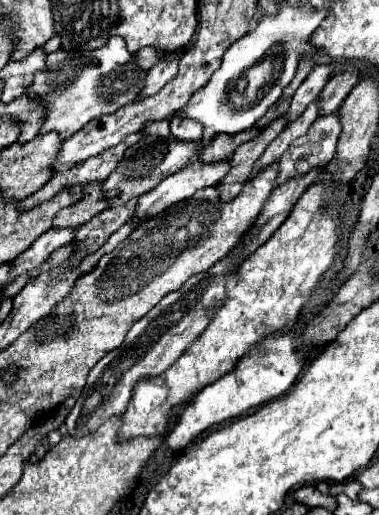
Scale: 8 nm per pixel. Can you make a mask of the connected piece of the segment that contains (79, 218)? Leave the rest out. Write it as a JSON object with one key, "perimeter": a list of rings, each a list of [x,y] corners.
{"perimeter":[[[89,183],[83,187],[83,197],[77,203],[61,209],[55,215],[53,227],[81,227],[89,219],[93,219],[93,215],[101,213],[105,207],[107,201],[105,193],[101,191],[101,183]]]}

